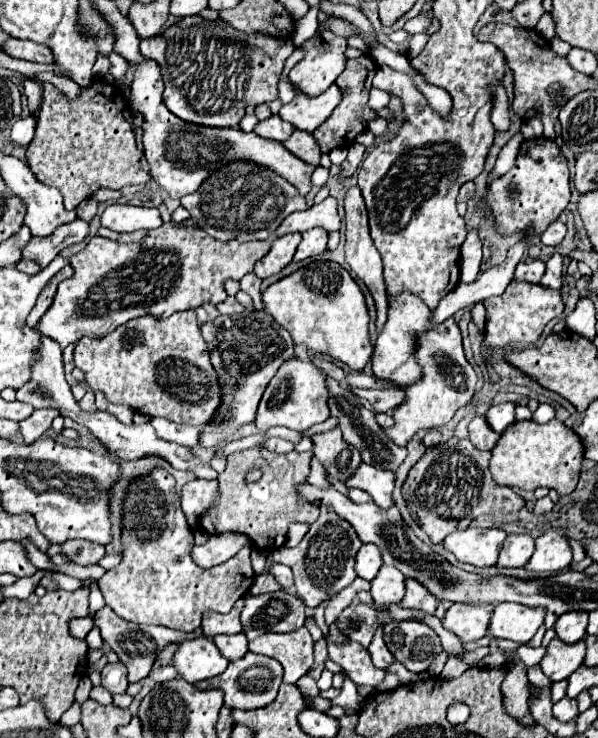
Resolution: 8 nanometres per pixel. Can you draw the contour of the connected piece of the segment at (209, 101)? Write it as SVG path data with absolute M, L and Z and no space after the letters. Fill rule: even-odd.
M200 16L182 18L178 24L170 26L162 34L140 40L140 52L144 58L154 60L164 78L164 104L172 114L176 114L184 122L192 122L198 126L214 126L214 128L234 128L244 116L246 106L266 104L278 98L278 78L282 74L286 58L292 54L294 44L290 40L276 40L272 36L244 36L228 24L206 22Z

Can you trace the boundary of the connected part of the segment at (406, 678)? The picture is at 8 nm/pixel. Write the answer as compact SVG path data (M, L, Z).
M396 661L387 668L387 672L393 672L399 678L399 681L406 684L413 684L418 680L418 675L416 673L407 670L400 662Z

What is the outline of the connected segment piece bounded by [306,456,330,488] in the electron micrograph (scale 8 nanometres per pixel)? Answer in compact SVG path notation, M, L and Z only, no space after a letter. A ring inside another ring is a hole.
M312 456L312 460L310 460L310 474L308 474L308 484L316 484L318 488L330 488L330 484L328 484L328 480L326 480L326 472L324 472L324 468L322 468L322 464L316 460L316 456Z

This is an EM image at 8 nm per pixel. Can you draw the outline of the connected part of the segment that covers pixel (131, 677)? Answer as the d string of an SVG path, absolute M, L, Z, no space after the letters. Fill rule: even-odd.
M104 606L102 610L98 610L94 614L94 626L100 630L102 640L118 654L120 662L128 668L128 682L140 682L142 678L146 678L150 674L152 660L156 658L160 648L164 648L164 644L170 644L172 640L176 640L180 644L186 638L198 638L200 636L200 628L194 634L182 634L182 632L176 632L176 630L170 630L164 626L146 626L146 624L128 622L128 620L120 618L116 612L112 612L112 608L108 608L108 606Z

